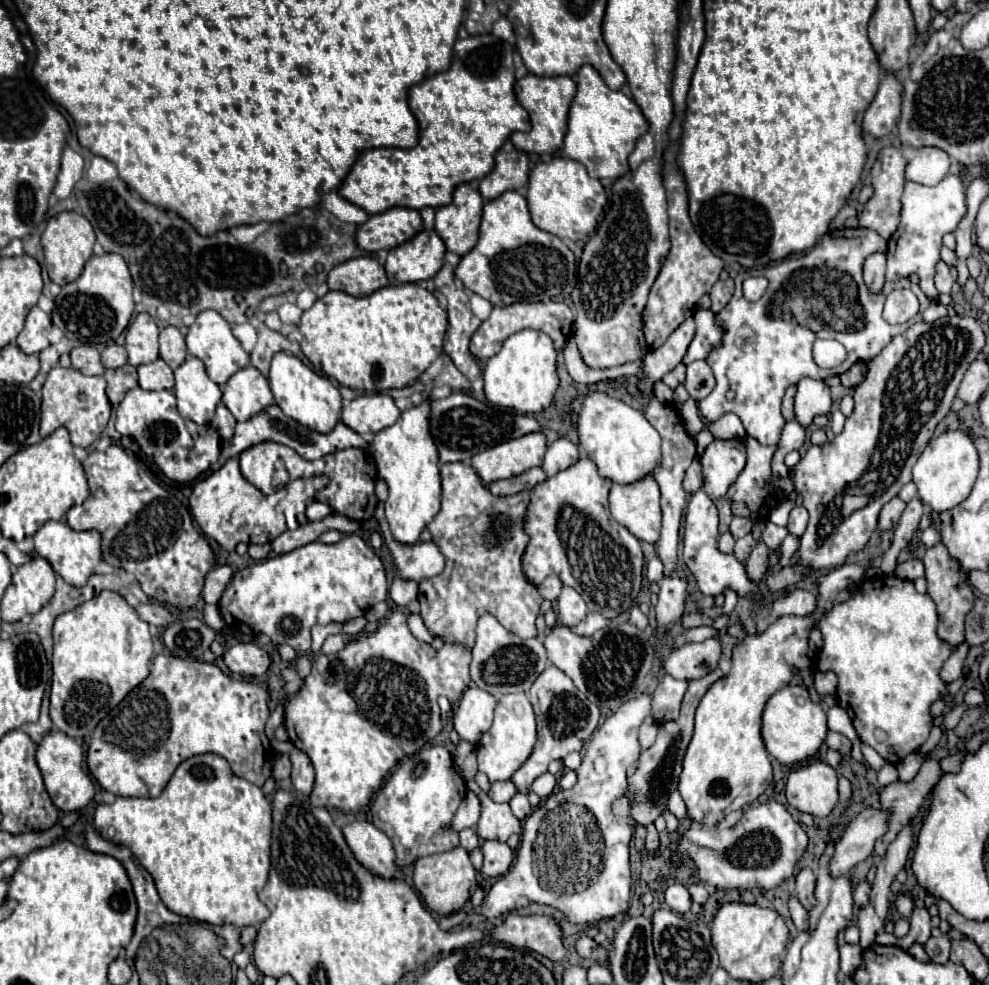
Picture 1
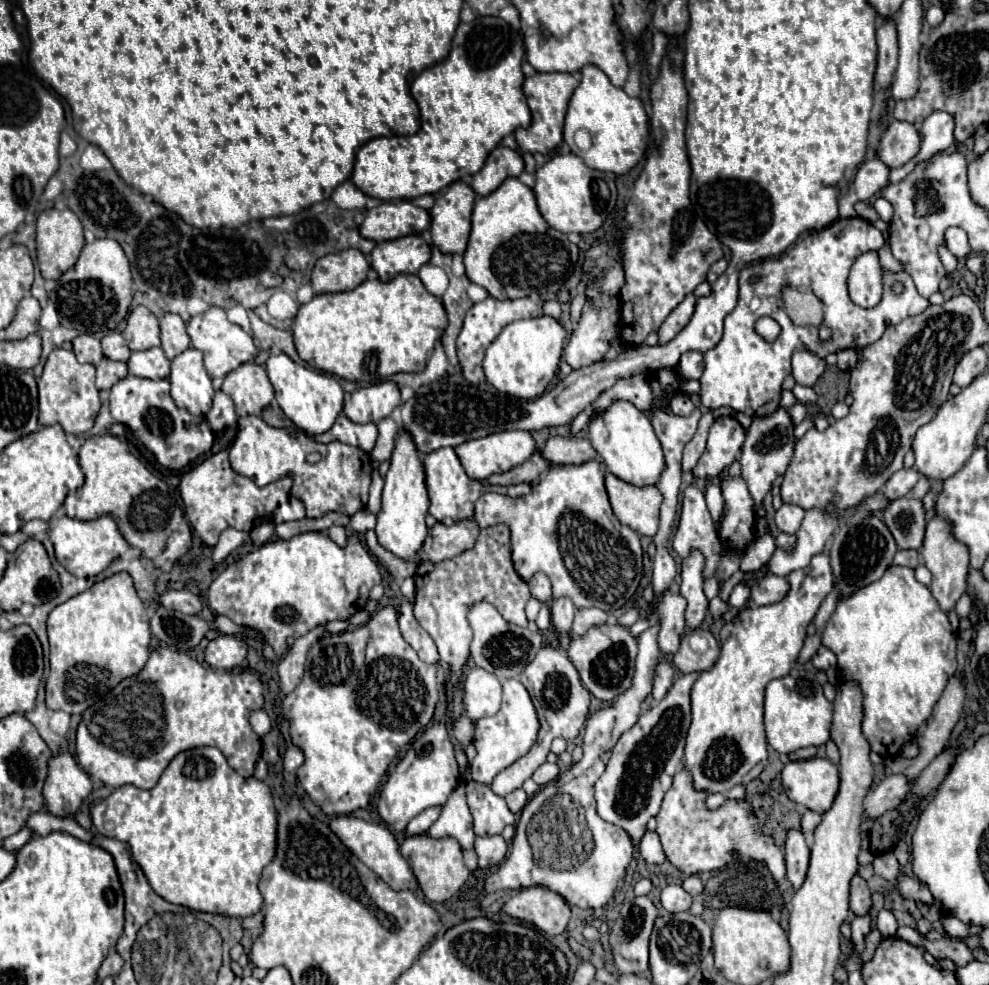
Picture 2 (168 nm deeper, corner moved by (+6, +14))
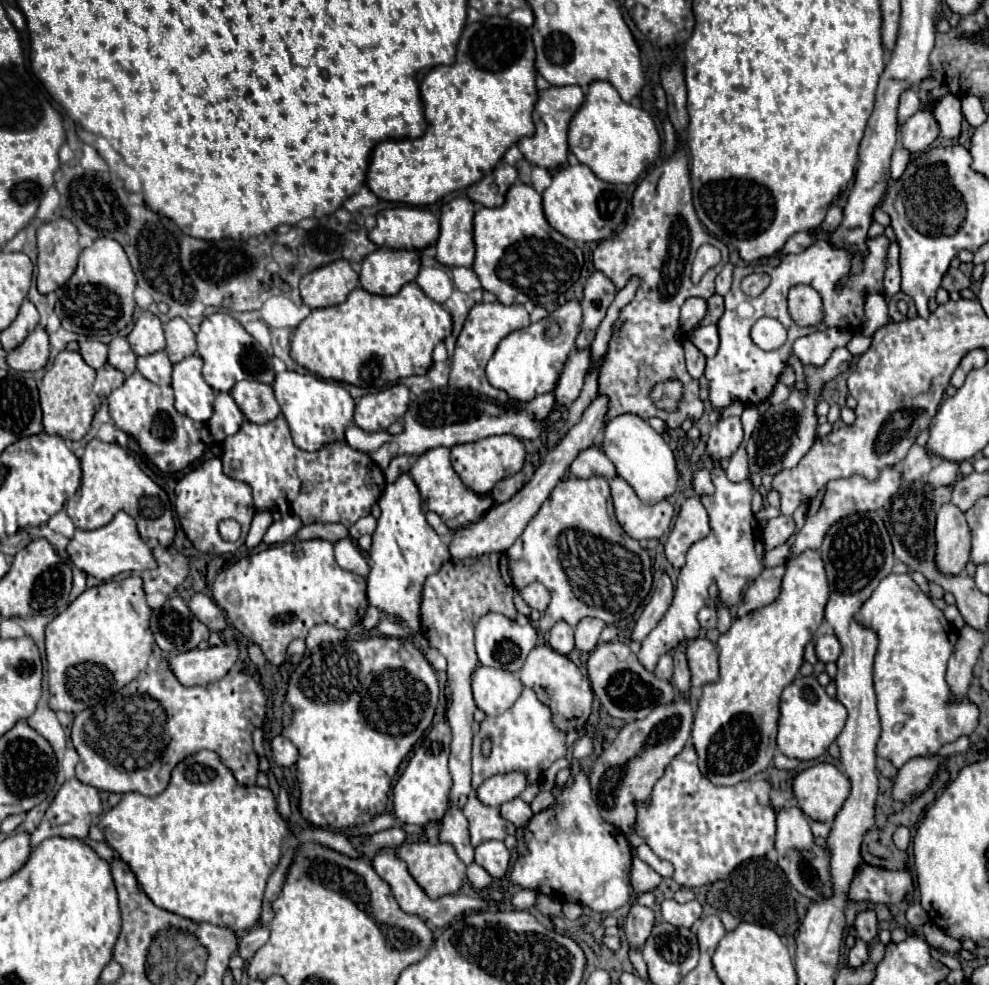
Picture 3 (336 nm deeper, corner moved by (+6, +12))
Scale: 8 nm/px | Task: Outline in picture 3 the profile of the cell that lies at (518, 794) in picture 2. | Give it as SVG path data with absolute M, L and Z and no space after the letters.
M514 798L500 806L500 816L506 818L508 822L512 822L516 828L524 828L530 822L530 818L534 816L534 812L530 810L530 806L526 802L522 802L520 798Z

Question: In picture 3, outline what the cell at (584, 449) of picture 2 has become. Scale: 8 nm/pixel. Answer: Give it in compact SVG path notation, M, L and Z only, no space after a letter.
M590 446L588 450L580 452L578 458L572 462L570 466L572 476L576 478L592 478L592 476L602 476L602 478L614 478L616 476L616 468L614 464L608 460L608 456L596 448Z

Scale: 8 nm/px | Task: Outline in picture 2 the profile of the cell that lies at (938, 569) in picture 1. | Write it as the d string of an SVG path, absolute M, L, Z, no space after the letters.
M934 516L928 524L926 524L926 536L924 536L924 544L920 548L922 554L922 562L924 566L932 572L932 584L930 584L930 592L936 598L938 606L944 612L954 610L958 598L966 592L966 574L968 574L968 548L964 544L960 544L958 540L954 540L950 524L940 520L938 516Z

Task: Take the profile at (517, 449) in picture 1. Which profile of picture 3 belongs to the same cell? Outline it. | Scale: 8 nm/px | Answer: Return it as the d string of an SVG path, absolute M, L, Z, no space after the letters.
M502 434L502 436L488 436L470 444L456 444L450 448L452 452L452 466L458 472L458 476L462 478L462 482L476 494L486 496L492 492L492 488L496 486L496 482L504 480L504 474L516 474L522 470L524 464L524 456L526 450L522 446L522 442L518 438L512 438L510 434Z

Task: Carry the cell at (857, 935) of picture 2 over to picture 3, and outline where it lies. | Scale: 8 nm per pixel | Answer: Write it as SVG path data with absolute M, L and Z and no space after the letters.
M856 940L856 946L848 954L848 966L860 968L868 960L868 946L862 940Z

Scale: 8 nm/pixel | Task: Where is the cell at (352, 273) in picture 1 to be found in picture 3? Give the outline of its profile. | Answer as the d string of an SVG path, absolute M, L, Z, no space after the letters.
M338 260L302 276L300 296L310 310L328 308L342 304L356 286L358 274L346 260Z

